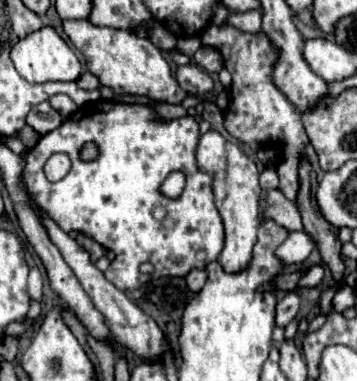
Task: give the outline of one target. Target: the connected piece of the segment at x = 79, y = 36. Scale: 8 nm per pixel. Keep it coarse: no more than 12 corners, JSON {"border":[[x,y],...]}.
{"border":[[64,21],[114,95],[182,103],[166,55],[126,29]]}

